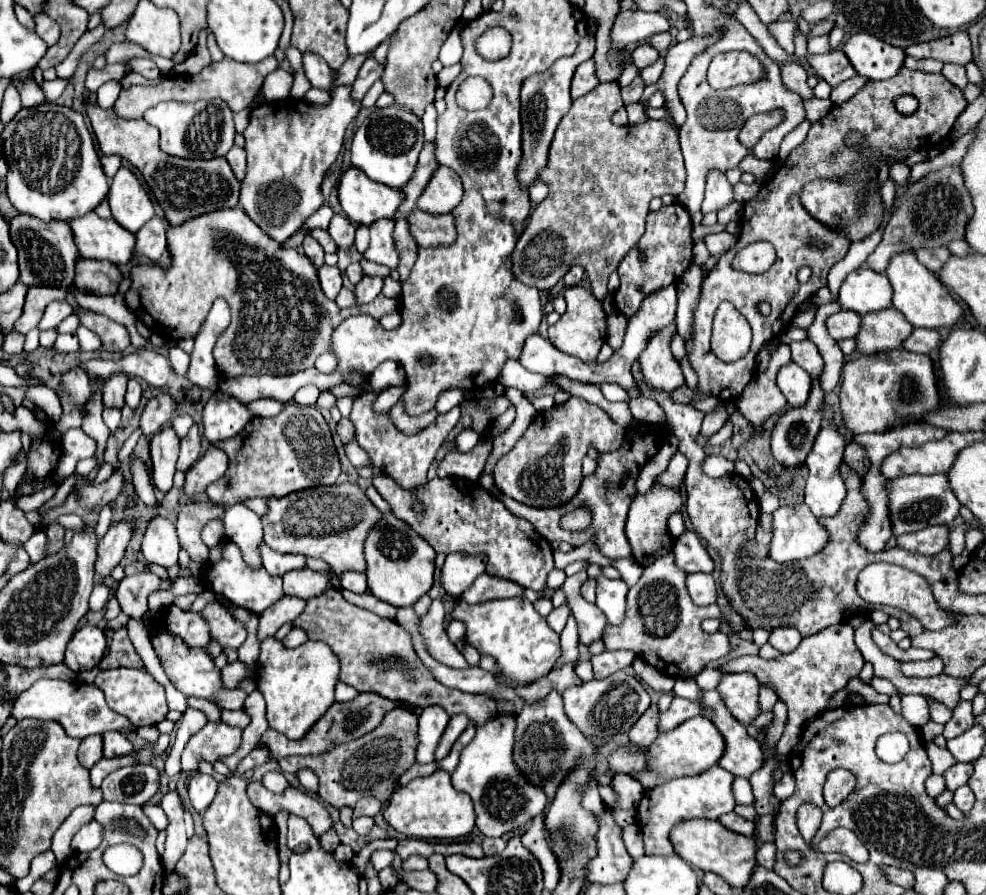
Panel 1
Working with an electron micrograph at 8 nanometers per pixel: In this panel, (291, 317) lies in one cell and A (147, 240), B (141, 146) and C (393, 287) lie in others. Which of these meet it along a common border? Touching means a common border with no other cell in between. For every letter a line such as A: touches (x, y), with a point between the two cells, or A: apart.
A: touches (167, 251)
B: touches (204, 213)
C: touches (388, 297)

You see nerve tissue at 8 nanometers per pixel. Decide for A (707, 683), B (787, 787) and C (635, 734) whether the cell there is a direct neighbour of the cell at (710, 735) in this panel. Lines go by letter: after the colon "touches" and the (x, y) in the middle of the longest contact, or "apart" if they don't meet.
A: apart
B: apart
C: touches (655, 739)

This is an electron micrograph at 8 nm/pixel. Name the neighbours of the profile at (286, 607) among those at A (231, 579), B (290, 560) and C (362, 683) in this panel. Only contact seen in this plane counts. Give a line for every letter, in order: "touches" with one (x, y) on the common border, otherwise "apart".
A: touches (272, 603)
B: apart
C: touches (300, 613)

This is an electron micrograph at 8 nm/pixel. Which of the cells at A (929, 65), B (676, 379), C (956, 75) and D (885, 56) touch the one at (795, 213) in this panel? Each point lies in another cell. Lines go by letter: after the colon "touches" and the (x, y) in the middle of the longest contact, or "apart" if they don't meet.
A: touches (921, 70)
B: touches (677, 388)
C: touches (950, 81)
D: touches (889, 78)

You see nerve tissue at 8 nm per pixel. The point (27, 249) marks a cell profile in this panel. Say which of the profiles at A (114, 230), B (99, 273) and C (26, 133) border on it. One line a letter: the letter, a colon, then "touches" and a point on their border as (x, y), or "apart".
A: touches (73, 240)
B: touches (74, 270)
C: touches (44, 219)

